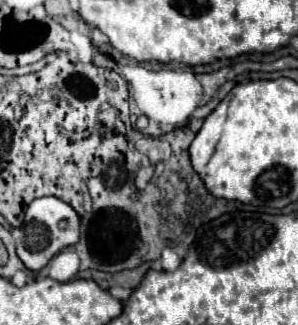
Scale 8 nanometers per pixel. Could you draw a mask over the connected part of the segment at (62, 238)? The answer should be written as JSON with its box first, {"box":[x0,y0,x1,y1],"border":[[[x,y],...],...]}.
{"box":[17,197,79,271],"border":[[[39,197],[29,205],[23,229],[25,229],[25,239],[17,245],[17,255],[27,269],[39,271],[49,263],[49,259],[55,253],[79,241],[79,215],[71,205],[67,205],[57,197]]]}

